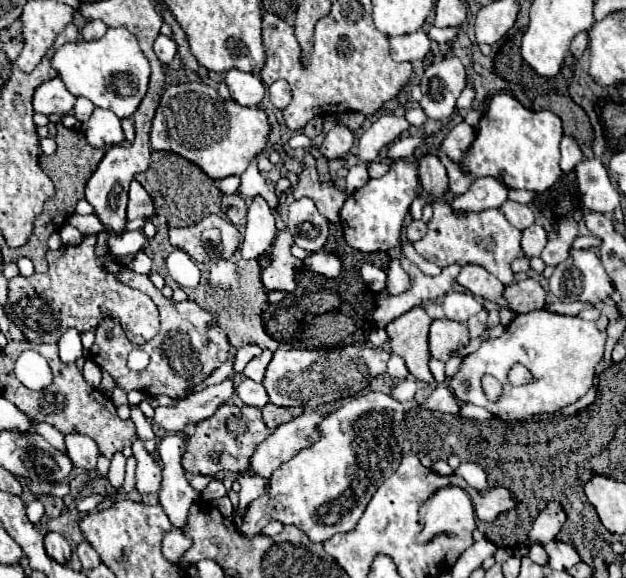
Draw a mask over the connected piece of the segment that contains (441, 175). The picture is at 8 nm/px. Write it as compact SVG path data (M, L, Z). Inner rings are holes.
M421 156L419 158L419 178L425 194L443 198L449 192L449 178L445 166L439 162L437 156Z

